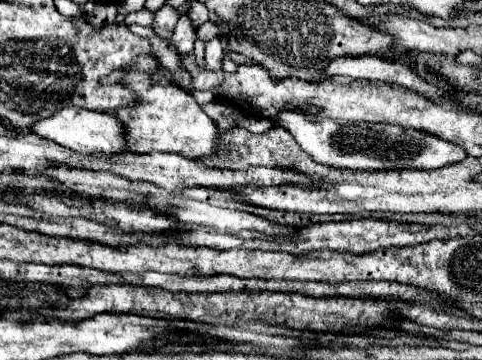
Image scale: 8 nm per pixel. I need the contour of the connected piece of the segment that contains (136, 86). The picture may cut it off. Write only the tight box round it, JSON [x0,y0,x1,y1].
[103,57,221,159]

